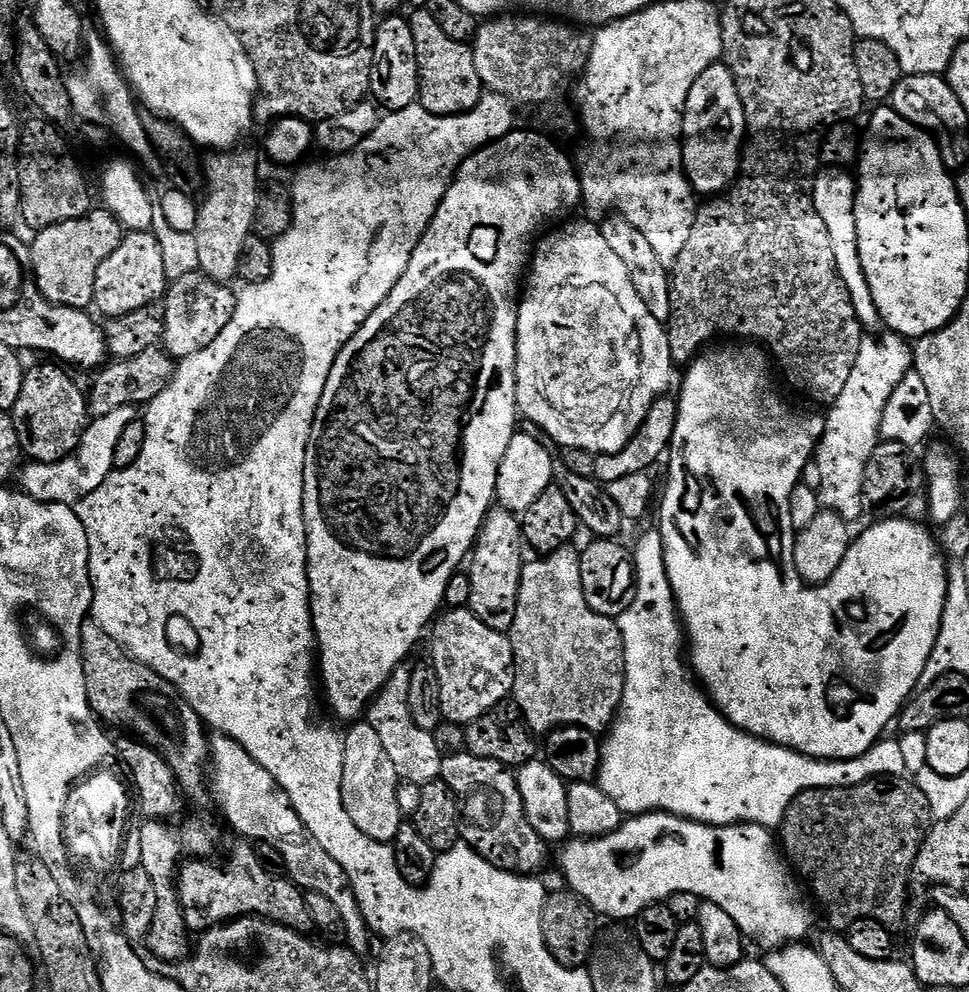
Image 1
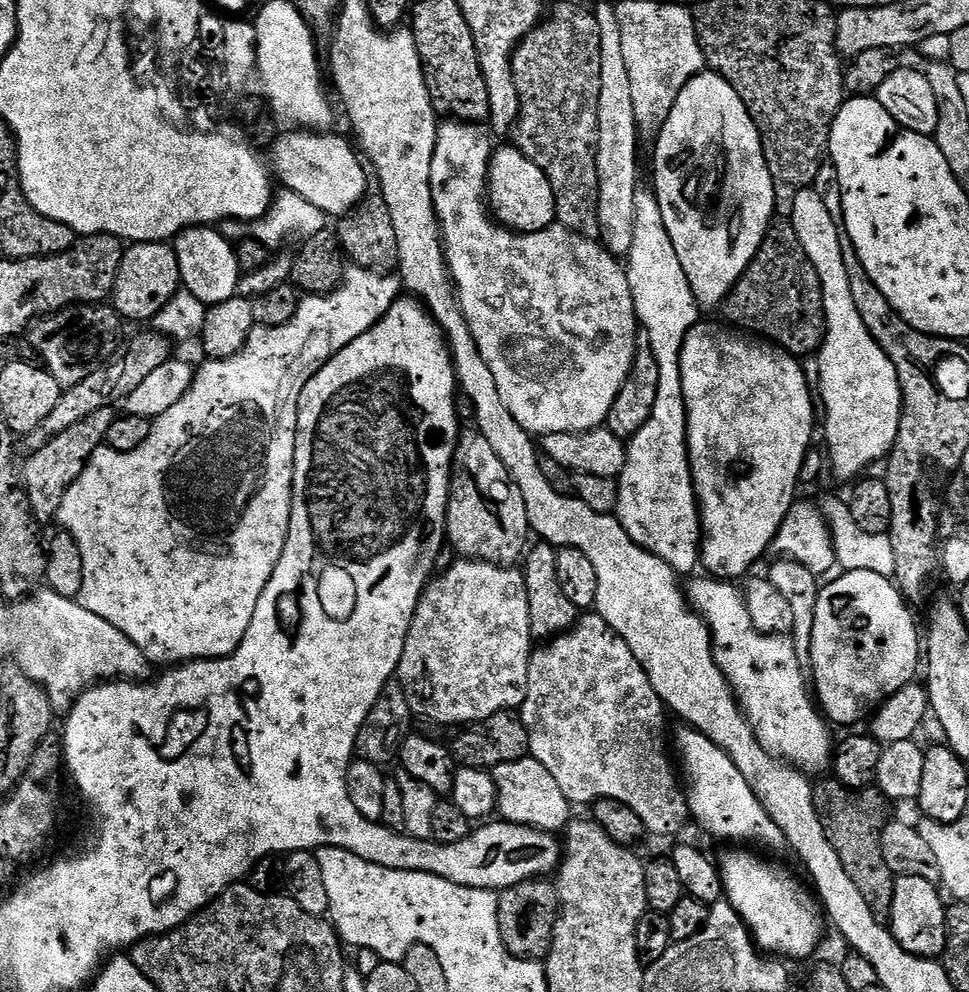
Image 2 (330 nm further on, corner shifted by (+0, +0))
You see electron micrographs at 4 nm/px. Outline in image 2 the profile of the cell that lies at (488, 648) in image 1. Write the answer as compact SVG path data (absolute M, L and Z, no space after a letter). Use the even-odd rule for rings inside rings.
M467 558L457 559L457 564L452 564L444 573L437 575L435 579L429 583L428 587L425 588L422 595L420 595L420 601L416 607L416 613L414 618L410 622L410 630L406 634L406 646L402 650L402 658L400 659L400 665L396 668L395 679L402 686L402 690L406 694L406 698L410 702L410 710L412 711L413 717L423 718L425 720L434 720L438 724L447 724L449 726L455 726L455 724L460 724L456 726L467 726L469 724L475 724L477 720L485 720L490 718L494 714L499 712L506 712L509 710L519 709L520 705L524 703L526 698L526 690L528 689L528 663L532 657L534 651L534 637L532 631L530 630L530 602L528 601L528 595L526 594L526 582L524 581L524 573L519 567L516 566L501 566L499 564L486 564L482 560L469 560Z

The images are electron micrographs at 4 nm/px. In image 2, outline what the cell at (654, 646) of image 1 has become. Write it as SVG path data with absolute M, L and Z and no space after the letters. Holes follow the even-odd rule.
M693 575L689 579L693 580L686 584L686 599L692 611L700 613L708 625L716 664L740 701L740 709L758 742L769 754L805 774L823 768L825 771L834 755L834 739L810 697L809 687L807 690L804 686L806 674L796 657L791 635L759 632L748 613L744 592L736 589L735 583L700 575Z

